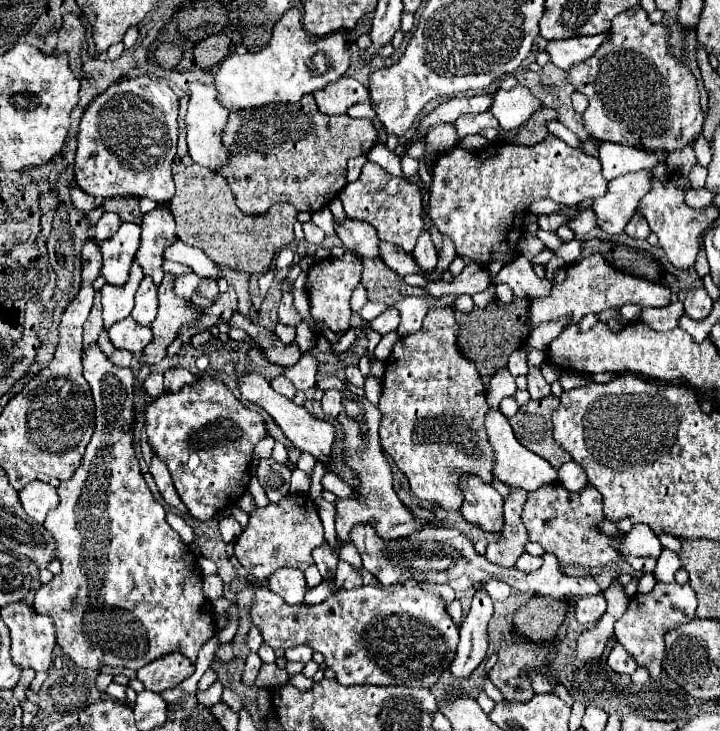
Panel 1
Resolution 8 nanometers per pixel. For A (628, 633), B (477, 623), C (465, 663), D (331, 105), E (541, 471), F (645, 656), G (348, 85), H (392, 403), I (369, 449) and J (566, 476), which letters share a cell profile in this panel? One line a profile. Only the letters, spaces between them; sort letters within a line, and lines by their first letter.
A F
B C
D G
E
H
I
J

